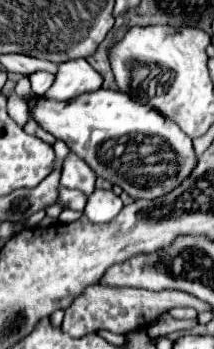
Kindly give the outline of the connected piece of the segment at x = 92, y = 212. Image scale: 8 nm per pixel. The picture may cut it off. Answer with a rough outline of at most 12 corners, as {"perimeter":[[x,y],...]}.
{"perimeter":[[95,190],[85,206],[93,224],[107,224],[123,210],[111,190]]}

